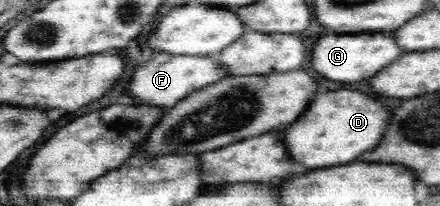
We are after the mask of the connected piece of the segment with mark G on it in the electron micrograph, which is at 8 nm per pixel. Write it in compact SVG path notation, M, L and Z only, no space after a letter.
M367 33L359 35L327 35L313 47L311 67L333 81L363 81L391 65L403 55L403 48L397 45L392 33Z

